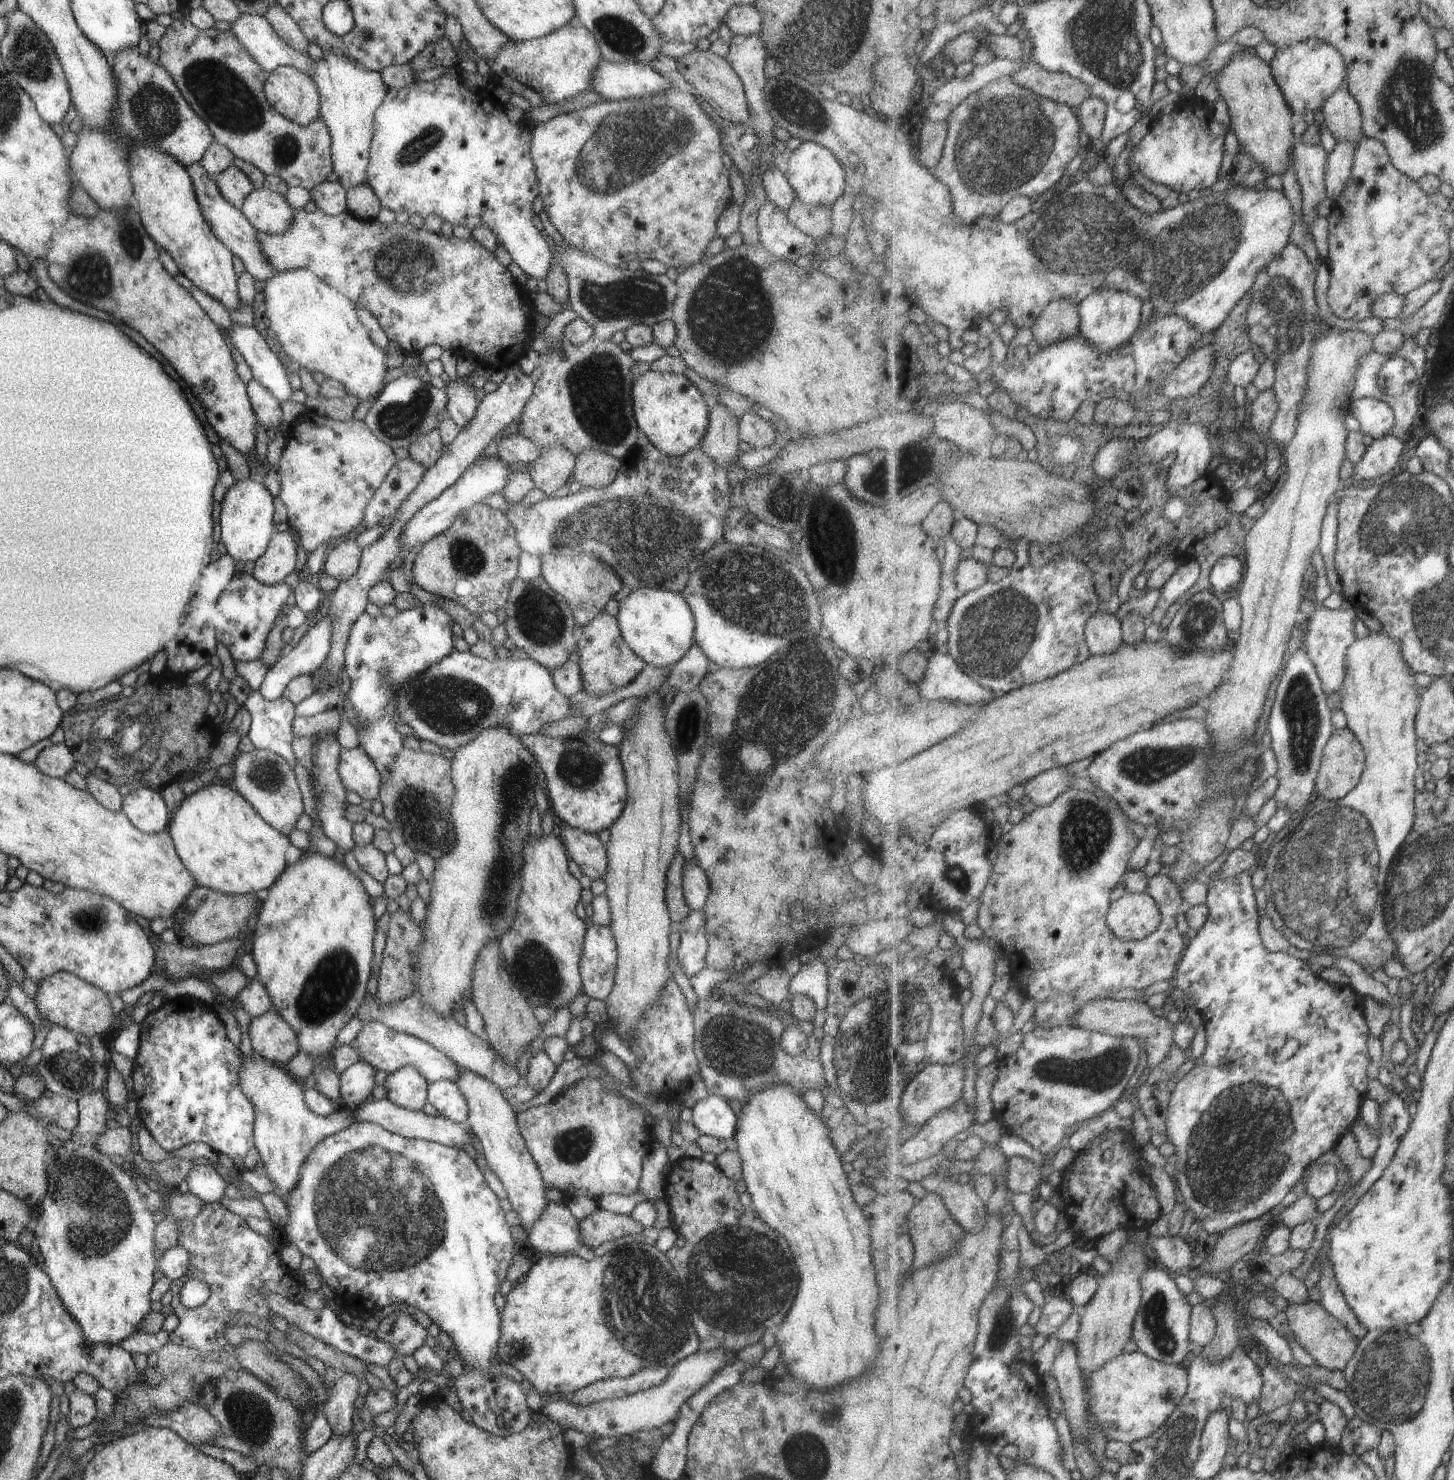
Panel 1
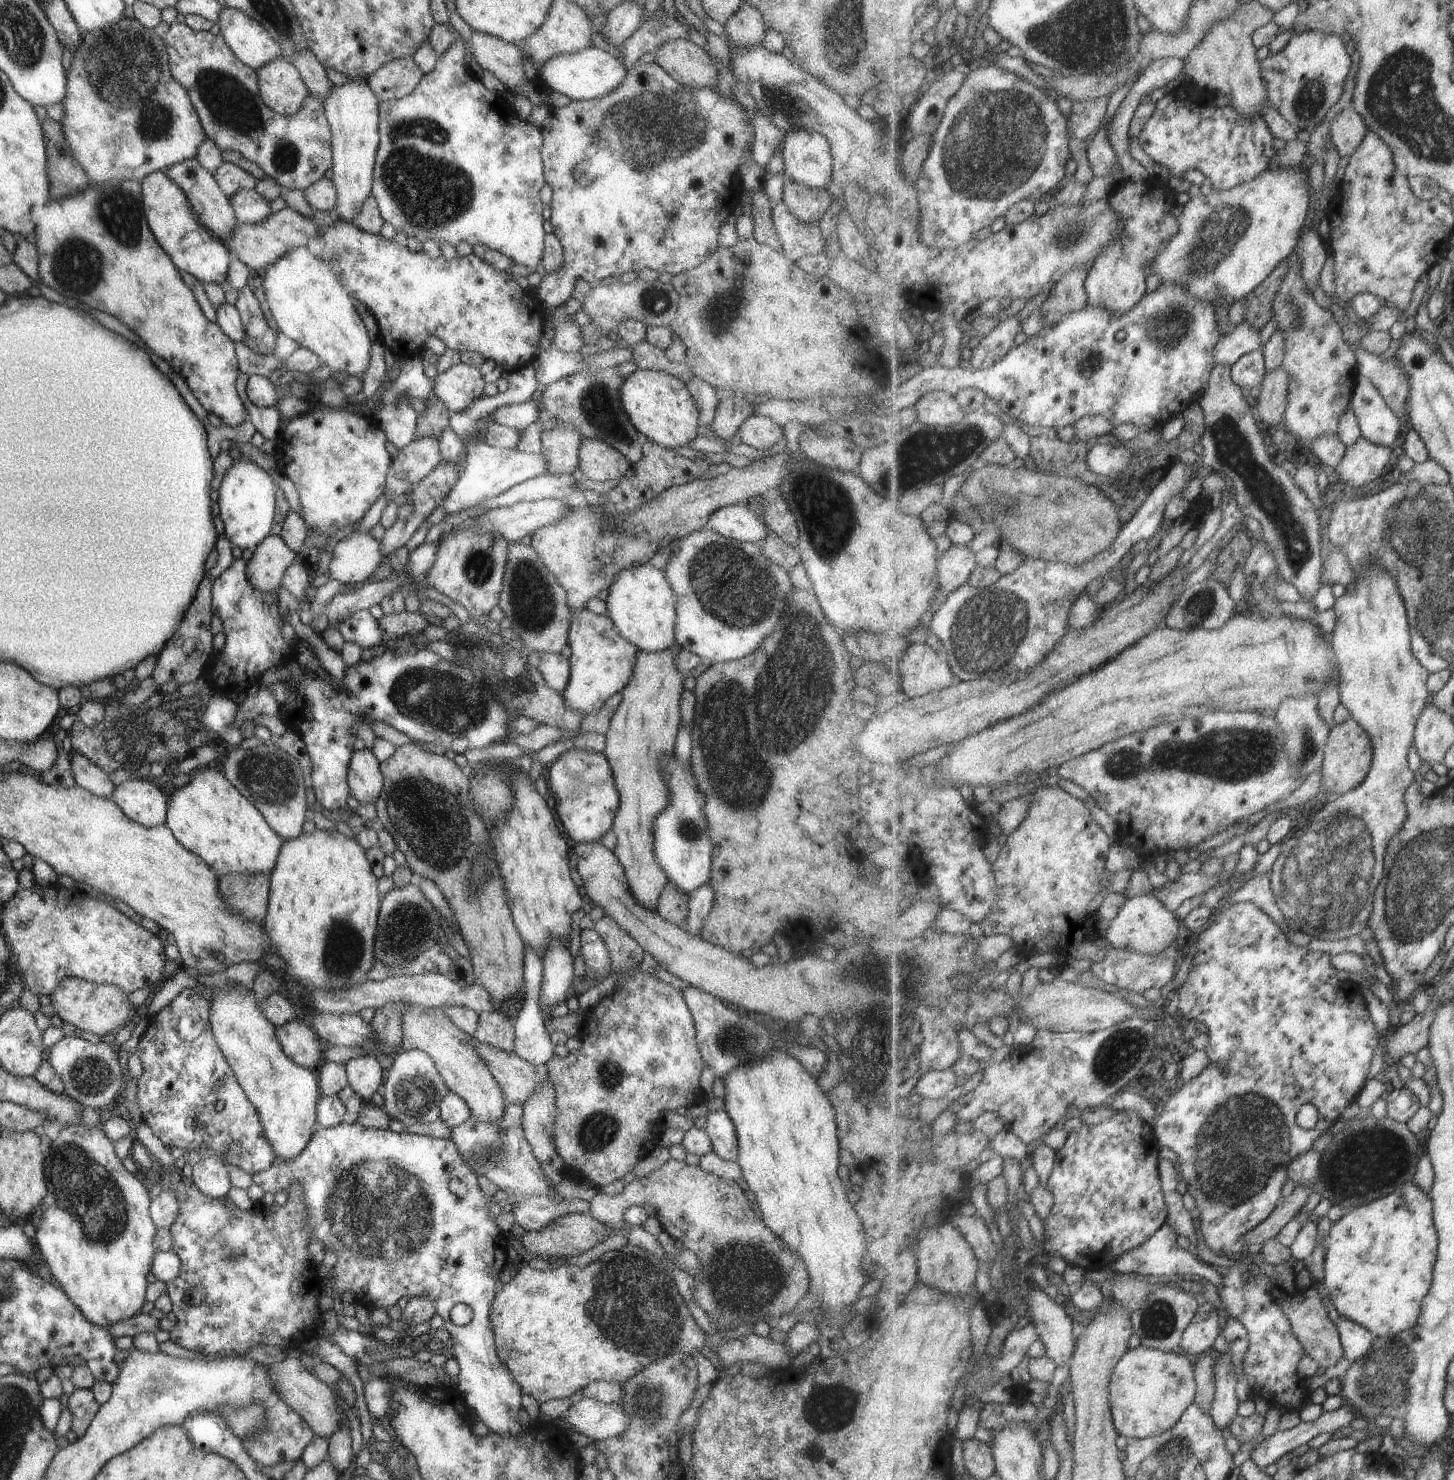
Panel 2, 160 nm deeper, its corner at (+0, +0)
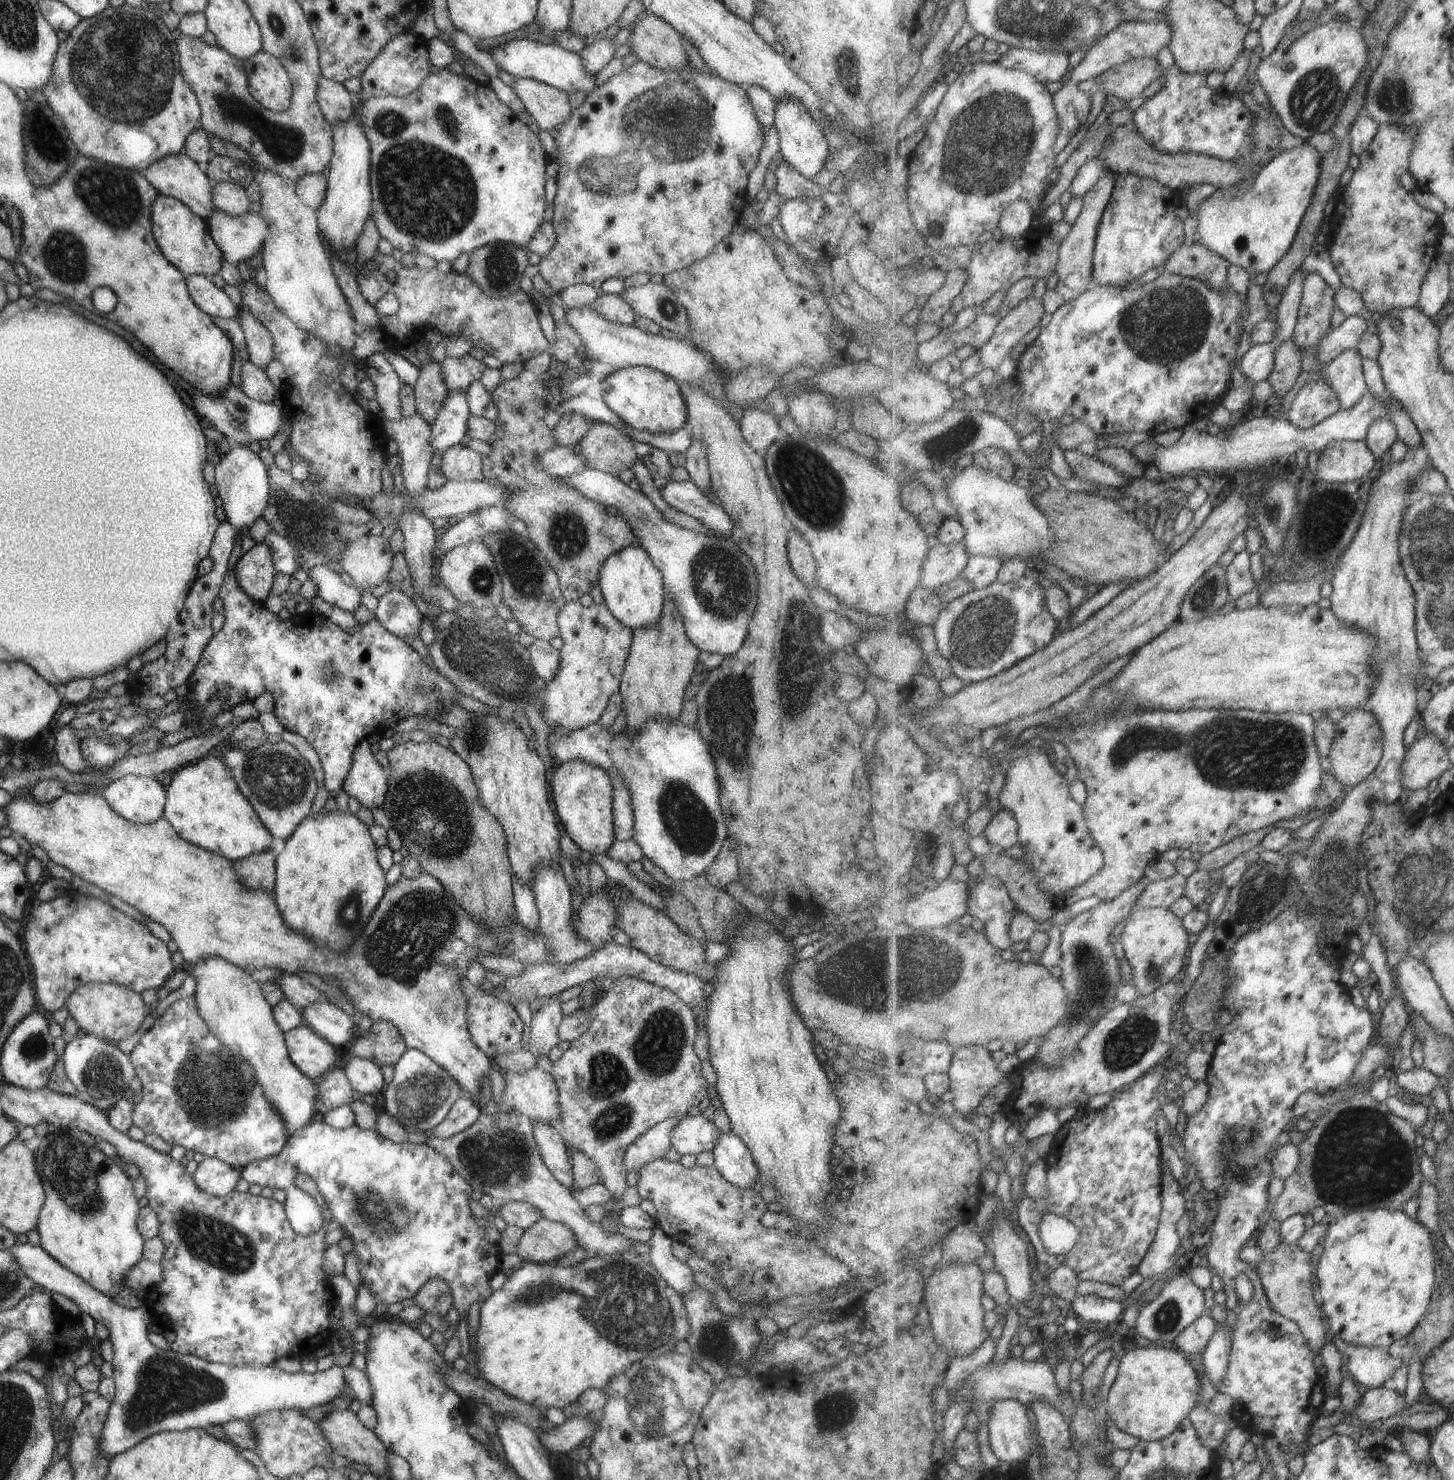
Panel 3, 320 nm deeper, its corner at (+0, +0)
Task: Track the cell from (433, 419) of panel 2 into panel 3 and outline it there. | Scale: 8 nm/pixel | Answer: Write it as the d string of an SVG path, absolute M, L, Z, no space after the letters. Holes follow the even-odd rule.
M429 360L418 369L414 382L414 403L417 411L430 424L441 408L448 388L440 375L440 363Z

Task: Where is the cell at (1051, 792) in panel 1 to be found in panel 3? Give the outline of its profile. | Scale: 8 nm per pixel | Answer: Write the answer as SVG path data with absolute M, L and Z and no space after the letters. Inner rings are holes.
M1000 809L992 816L983 832L991 848L990 852L1005 855L1018 844L1017 819L1005 809Z

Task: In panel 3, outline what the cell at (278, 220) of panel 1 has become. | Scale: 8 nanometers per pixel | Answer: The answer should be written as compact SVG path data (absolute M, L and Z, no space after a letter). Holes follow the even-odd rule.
M218 182L212 185L211 202L218 211L227 213L229 216L237 216L247 211L247 195L244 187L232 182Z

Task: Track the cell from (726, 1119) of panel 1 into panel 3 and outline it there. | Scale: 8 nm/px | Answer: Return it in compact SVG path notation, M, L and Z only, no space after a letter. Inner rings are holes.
M734 1133L720 1134L717 1144L711 1149L713 1166L717 1172L733 1186L740 1189L757 1190L763 1183L758 1180L758 1167L752 1159L750 1150Z

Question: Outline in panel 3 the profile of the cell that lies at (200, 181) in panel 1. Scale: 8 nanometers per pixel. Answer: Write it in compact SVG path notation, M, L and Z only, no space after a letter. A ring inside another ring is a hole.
M183 152L155 159L144 168L142 174L158 193L176 198L202 219L211 212L211 209L215 209L211 202L210 180L205 176L202 166L193 162Z

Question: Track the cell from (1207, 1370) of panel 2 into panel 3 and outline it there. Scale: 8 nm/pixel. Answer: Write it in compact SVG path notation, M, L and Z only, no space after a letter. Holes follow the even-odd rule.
M1206 1405L1196 1406L1189 1416L1194 1424L1195 1430L1201 1437L1202 1443L1216 1451L1221 1448L1225 1436L1232 1428L1232 1421L1221 1415L1213 1415L1207 1410Z

